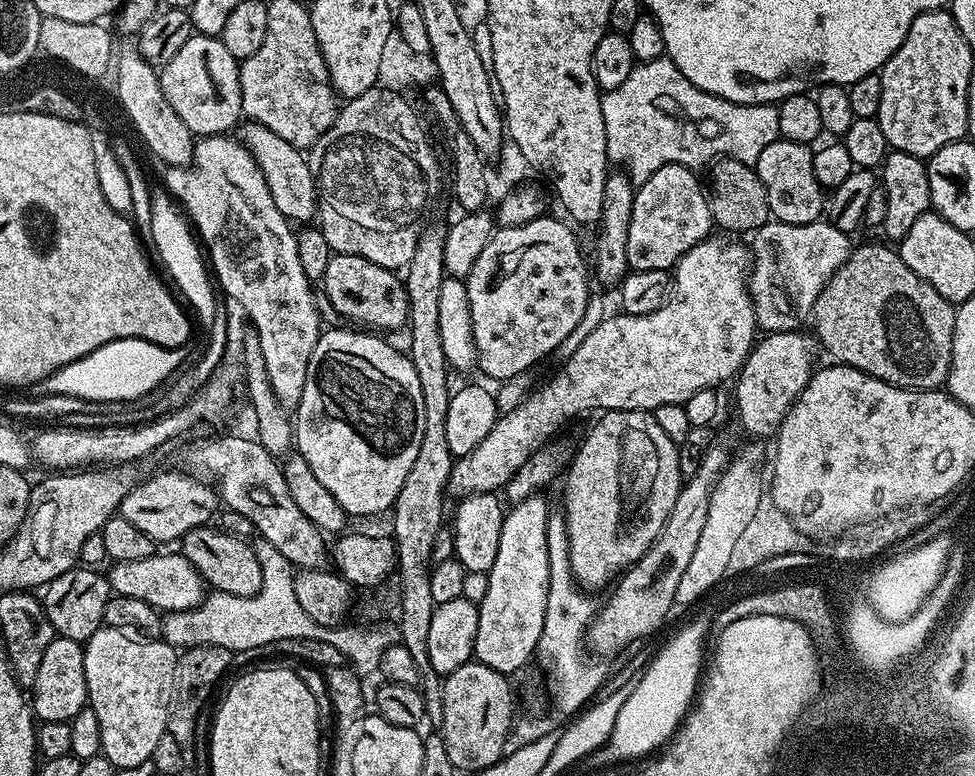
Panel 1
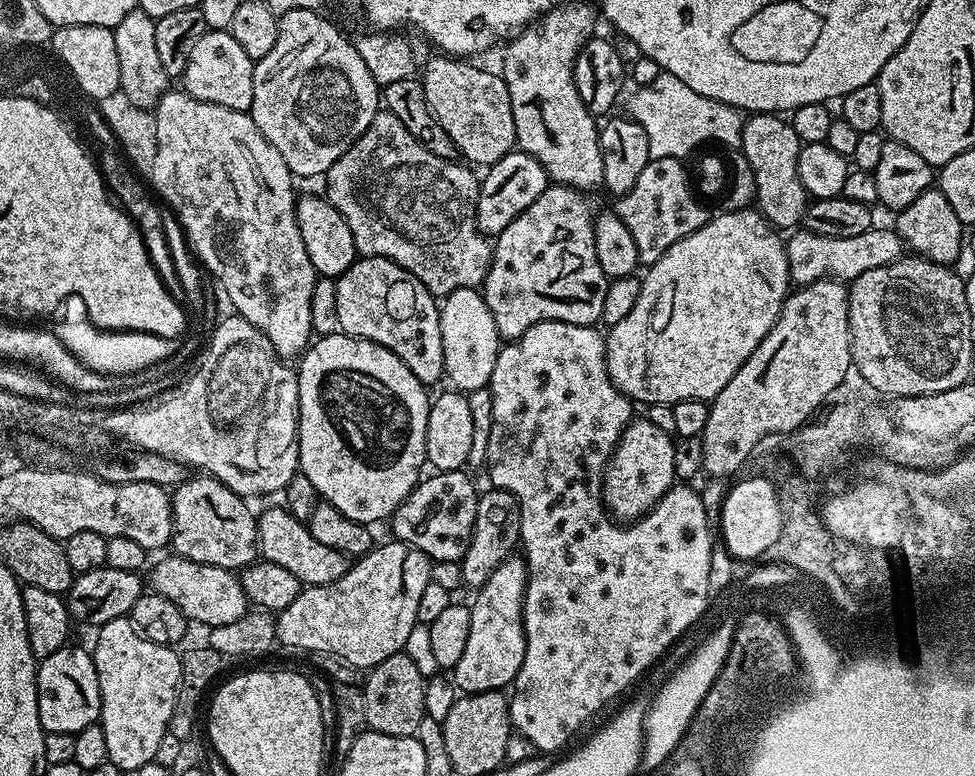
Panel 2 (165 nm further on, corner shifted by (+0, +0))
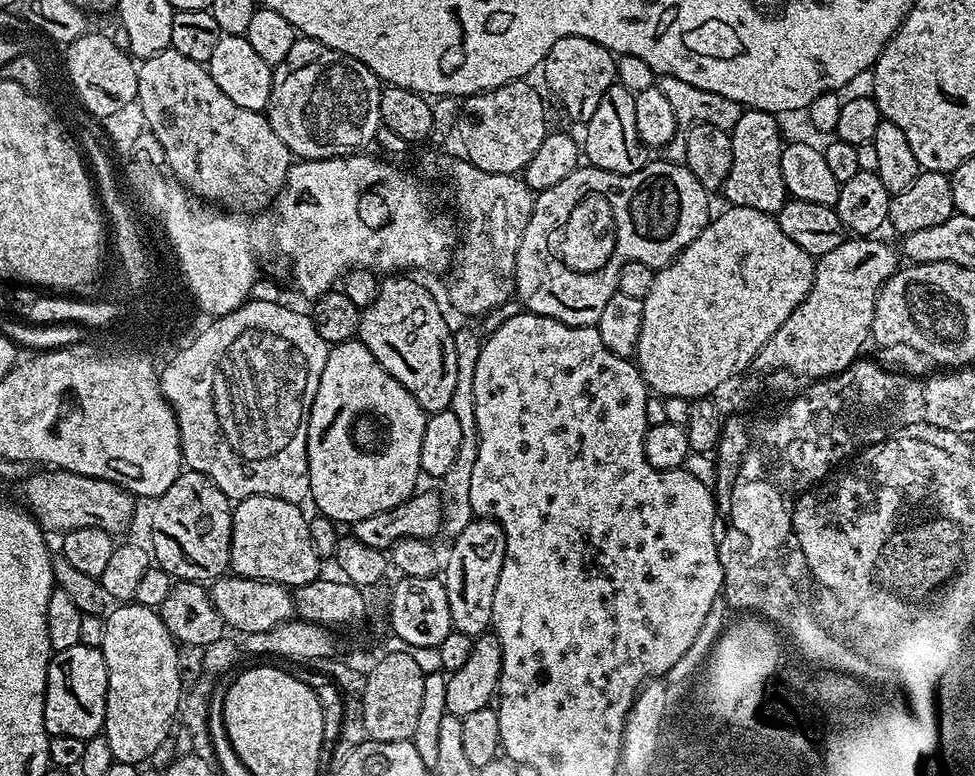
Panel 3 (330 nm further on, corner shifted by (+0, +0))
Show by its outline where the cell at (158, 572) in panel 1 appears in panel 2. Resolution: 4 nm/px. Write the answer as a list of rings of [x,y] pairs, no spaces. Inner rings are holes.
[[[168,554],[165,560],[153,563],[151,591],[162,594],[182,610],[189,621],[205,624],[211,630],[218,626],[226,626],[230,622],[238,622],[249,611],[250,605],[244,587],[240,584],[239,575],[233,569],[219,568],[209,564],[190,562],[175,554]]]

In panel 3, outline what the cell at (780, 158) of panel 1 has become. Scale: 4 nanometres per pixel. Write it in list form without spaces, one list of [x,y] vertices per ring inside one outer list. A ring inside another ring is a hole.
[[[757,108],[741,111],[730,128],[732,137],[732,161],[730,174],[722,189],[722,196],[734,208],[749,208],[775,214],[790,199],[782,182],[782,139],[780,124],[775,115]]]

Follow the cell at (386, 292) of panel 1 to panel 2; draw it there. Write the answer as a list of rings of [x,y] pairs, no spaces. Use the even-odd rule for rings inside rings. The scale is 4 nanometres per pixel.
[[[360,256],[341,276],[335,278],[334,285],[339,331],[345,336],[357,336],[380,344],[398,354],[398,358],[402,358],[402,362],[406,362],[406,366],[410,366],[413,374],[426,386],[433,386],[445,379],[438,300],[430,294],[430,290],[426,290],[426,286],[422,286],[422,282],[418,282],[418,278],[414,278],[414,274],[381,256]]]

